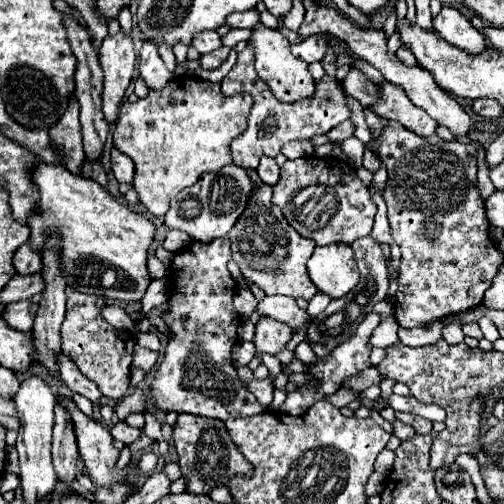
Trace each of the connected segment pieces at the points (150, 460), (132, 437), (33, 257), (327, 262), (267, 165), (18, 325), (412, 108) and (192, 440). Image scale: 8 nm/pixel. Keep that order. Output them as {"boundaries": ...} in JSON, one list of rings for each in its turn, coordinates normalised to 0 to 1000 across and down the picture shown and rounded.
{"boundaries":[[[[288,893],[284,905],[280,905],[280,913],[272,917],[272,937],[296,944],[296,940],[308,937],[308,925],[312,925],[312,905],[300,893]]],[[[232,837],[232,841],[220,849],[220,865],[228,865],[228,873],[240,873],[244,881],[268,877],[280,861],[284,861],[280,849],[260,849],[260,845],[248,841],[248,837]]],[[[58,484],[38,488],[26,508],[26,528],[38,544],[69,544],[81,540],[81,504],[69,500]]],[[[685,484],[629,488],[609,520],[609,536],[629,575],[657,591],[681,591],[712,556],[700,496]]],[[[518,310],[514,329],[510,329],[510,345],[526,365],[550,365],[554,361],[554,329],[546,321],[546,313],[534,310]]],[[[42,595],[30,603],[14,603],[10,619],[2,619],[2,631],[10,635],[14,647],[42,655],[42,659],[58,659],[65,647],[69,619],[73,619],[73,603],[58,595]]],[[[764,163],[756,171],[756,202],[748,202],[740,210],[740,222],[760,230],[760,234],[772,234],[772,238],[788,238],[796,242],[808,258],[823,262],[827,270],[859,270],[867,266],[867,242],[847,230],[843,218],[827,214],[812,190],[804,190],[804,183],[772,163]]],[[[355,821],[343,853],[347,889],[355,901],[355,929],[371,952],[371,976],[419,976],[427,964],[450,964],[466,944],[498,944],[502,925],[486,913],[478,893],[462,881],[446,837],[407,833],[403,825]]]]}

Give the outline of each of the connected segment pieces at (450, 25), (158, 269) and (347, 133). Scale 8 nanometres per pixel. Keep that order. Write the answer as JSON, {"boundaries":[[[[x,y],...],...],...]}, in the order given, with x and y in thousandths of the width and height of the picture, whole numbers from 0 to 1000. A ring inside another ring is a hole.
{"boundaries":[[[[879,12],[871,32],[859,40],[859,52],[863,60],[871,60],[879,79],[931,107],[946,111],[966,99],[962,71],[923,36],[923,28],[895,12]]],[[[308,508],[292,520],[292,532],[296,532],[296,544],[300,544],[300,552],[327,552],[331,548],[331,528],[319,520],[319,516],[312,516]]],[[[685,238],[685,242],[669,246],[665,254],[657,254],[657,258],[649,262],[649,274],[653,274],[657,282],[673,282],[673,278],[696,274],[696,270],[700,270],[700,258],[704,258],[700,242],[696,242],[696,238]]]]}

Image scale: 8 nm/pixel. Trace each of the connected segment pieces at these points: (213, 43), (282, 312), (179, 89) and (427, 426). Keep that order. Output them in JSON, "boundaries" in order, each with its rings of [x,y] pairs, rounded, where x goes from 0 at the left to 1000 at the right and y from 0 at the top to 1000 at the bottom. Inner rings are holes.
{"boundaries":[[[[399,63],[395,71],[383,75],[383,91],[395,99],[395,107],[415,107],[415,103],[438,95],[442,83],[431,63]]],[[[526,587],[514,607],[510,619],[518,627],[534,627],[542,635],[554,635],[562,643],[569,643],[581,659],[609,647],[613,639],[613,623],[609,615],[597,615],[581,591],[573,587]]],[[[351,151],[323,179],[300,179],[292,194],[240,206],[224,282],[268,321],[264,373],[300,425],[323,429],[351,381],[383,369],[399,345],[462,321],[454,282],[486,258],[498,206],[490,187],[442,190],[435,167],[379,151]]],[[[788,817],[788,829],[815,841],[823,849],[827,861],[851,861],[859,853],[859,841],[835,825],[819,825],[819,821],[800,821],[800,817]]]]}

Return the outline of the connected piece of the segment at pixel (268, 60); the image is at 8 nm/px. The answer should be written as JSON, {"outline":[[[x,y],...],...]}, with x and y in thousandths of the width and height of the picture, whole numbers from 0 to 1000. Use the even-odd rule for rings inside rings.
{"outline":[[[510,48],[506,67],[498,71],[494,87],[506,95],[506,139],[510,139],[514,155],[530,163],[530,171],[538,175],[538,183],[546,187],[550,198],[589,202],[589,198],[605,198],[605,194],[621,190],[625,159],[617,155],[613,139],[609,139],[613,127],[577,107],[577,83],[554,60],[538,60],[522,48]]]}

